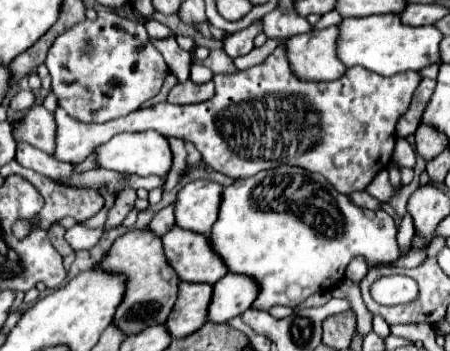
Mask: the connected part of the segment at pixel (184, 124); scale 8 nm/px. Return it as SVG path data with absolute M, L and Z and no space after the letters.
M277 46L275 52L259 66L247 68L237 74L217 74L215 96L201 104L173 106L169 102L161 102L149 108L141 108L125 118L117 118L113 122L103 122L103 124L73 122L73 118L69 118L65 110L57 108L55 112L57 142L55 142L53 158L81 164L93 152L93 146L107 142L115 134L155 130L163 136L191 140L195 148L201 152L207 166L231 178L251 178L261 170L277 168L281 164L291 164L291 166L301 166L309 172L319 172L335 186L335 190L339 190L341 194L351 194L355 190L365 190L369 182L375 178L375 174L389 166L395 146L397 118L405 114L405 110L409 108L413 90L417 88L419 82L421 76L417 72L393 74L385 78L381 74L373 74L371 70L365 70L363 66L347 68L347 72L341 78L331 82L301 82L293 78L289 70L285 46Z

